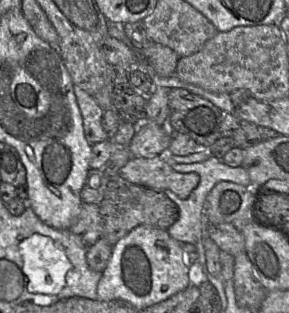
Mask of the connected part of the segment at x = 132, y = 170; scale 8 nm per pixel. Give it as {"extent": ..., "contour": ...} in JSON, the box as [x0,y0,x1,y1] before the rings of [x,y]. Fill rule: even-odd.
{"extent":[119,153,200,199],"contour":[[[168,153],[165,156],[153,158],[132,157],[120,169],[119,175],[131,183],[157,191],[171,190],[181,199],[187,199],[200,182],[200,177],[196,173],[179,173],[175,171],[168,160]]]}

